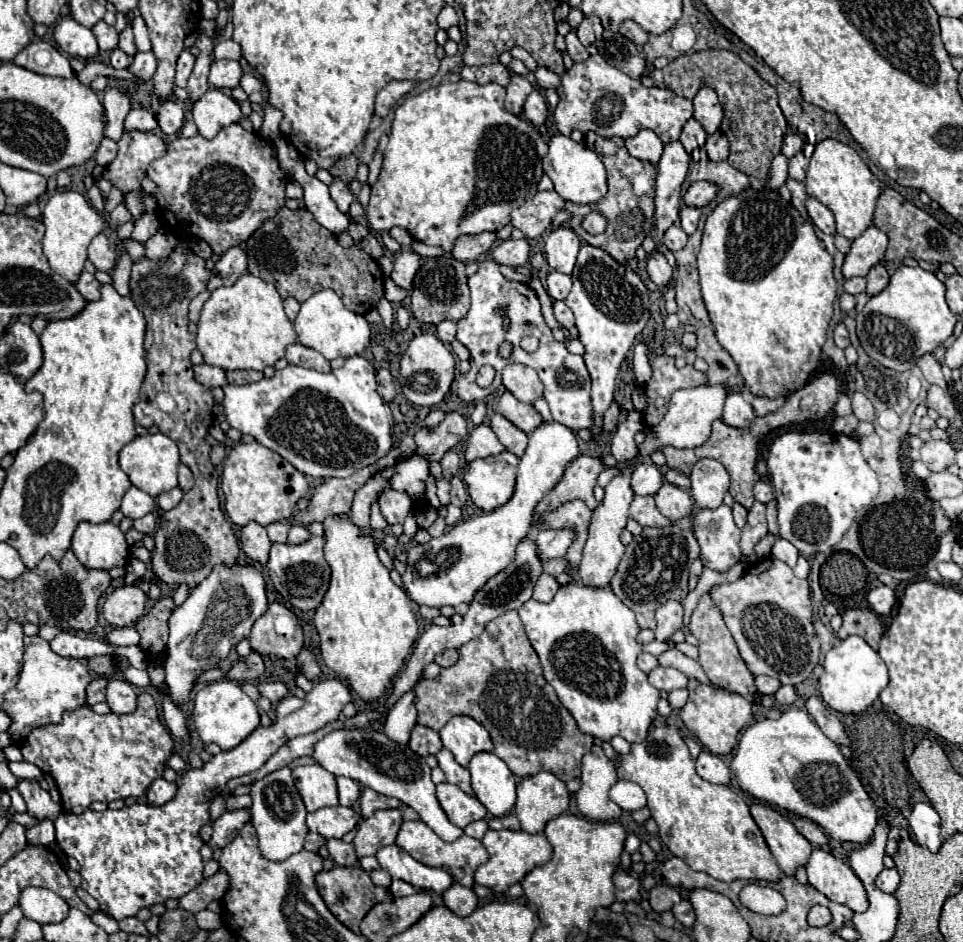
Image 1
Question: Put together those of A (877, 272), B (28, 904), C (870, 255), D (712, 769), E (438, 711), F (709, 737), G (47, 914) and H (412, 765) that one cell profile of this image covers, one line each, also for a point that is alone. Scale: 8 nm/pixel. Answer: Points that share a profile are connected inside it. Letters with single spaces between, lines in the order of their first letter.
A
B G
C
D
E
F
H

